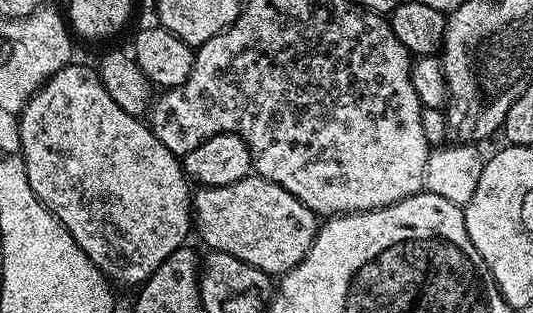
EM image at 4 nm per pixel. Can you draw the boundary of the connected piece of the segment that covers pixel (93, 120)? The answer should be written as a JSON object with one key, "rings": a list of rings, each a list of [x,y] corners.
{"rings":[[[77,64],[65,65],[55,75],[51,75],[19,114],[21,146],[27,167],[27,183],[31,183],[31,191],[35,191],[38,199],[59,218],[63,227],[67,227],[67,231],[73,236],[75,243],[79,243],[79,247],[83,247],[87,259],[91,259],[91,263],[95,263],[95,267],[99,267],[110,282],[118,281],[121,285],[140,287],[176,249],[180,249],[186,244],[185,236],[191,233],[193,225],[191,188],[189,189],[191,181],[182,169],[182,162],[179,160],[178,154],[163,147],[163,143],[159,143],[152,128],[142,118],[127,115],[127,111],[123,111],[123,107],[119,107],[119,103],[115,103],[115,99],[111,99],[111,95],[107,95],[107,87],[103,87],[96,68],[89,66],[88,69],[85,65]]]}

